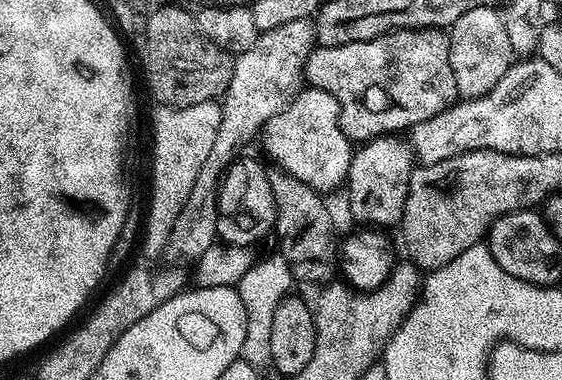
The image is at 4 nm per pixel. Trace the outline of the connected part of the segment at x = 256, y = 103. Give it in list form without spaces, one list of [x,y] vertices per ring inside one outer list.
[[[310,18],[292,20],[290,24],[281,24],[281,28],[262,31],[257,44],[253,44],[249,52],[235,58],[233,80],[229,80],[229,88],[221,99],[223,111],[221,128],[217,128],[217,140],[213,142],[213,149],[201,172],[197,172],[197,184],[193,184],[193,192],[189,200],[185,200],[185,208],[181,208],[177,220],[173,220],[173,228],[163,244],[162,257],[167,257],[171,262],[193,264],[205,248],[216,245],[219,232],[217,195],[223,173],[236,161],[240,153],[238,150],[254,138],[256,141],[263,125],[285,109],[304,89],[307,61],[316,45],[316,23]]]

